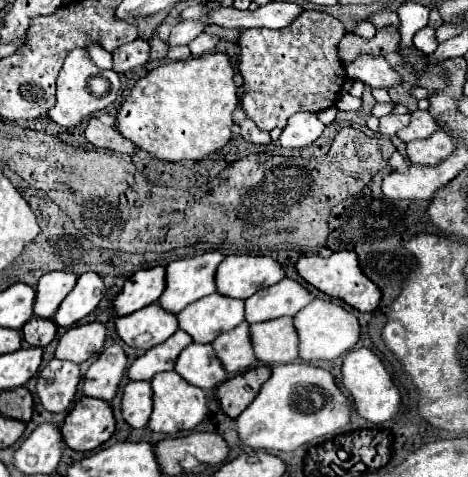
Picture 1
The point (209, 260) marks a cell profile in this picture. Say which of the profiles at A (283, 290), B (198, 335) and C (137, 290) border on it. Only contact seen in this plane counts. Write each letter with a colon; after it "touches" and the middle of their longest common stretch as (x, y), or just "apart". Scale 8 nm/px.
A: apart
B: touches (195, 301)
C: touches (164, 286)

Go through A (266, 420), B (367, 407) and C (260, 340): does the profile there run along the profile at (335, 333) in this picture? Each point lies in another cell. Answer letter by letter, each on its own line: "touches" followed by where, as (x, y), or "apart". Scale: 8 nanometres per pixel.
A: touches (308, 362)
B: touches (345, 353)
C: touches (297, 337)

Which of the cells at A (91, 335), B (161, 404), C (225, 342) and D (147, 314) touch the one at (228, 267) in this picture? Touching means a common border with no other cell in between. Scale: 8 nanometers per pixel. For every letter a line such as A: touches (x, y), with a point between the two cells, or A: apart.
A: apart
B: apart
C: apart
D: apart

